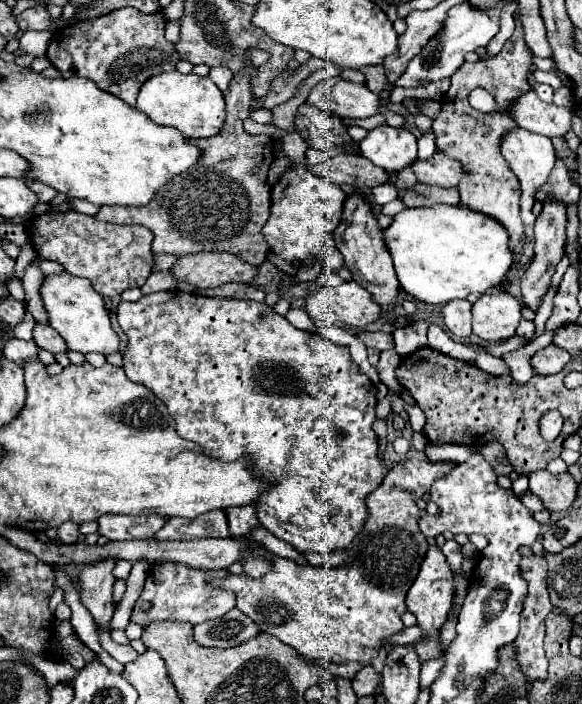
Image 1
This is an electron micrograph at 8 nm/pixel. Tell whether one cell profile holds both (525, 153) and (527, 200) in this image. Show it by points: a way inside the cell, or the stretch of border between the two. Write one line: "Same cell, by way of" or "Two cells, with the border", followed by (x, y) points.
Same cell, by way of (525, 177)

